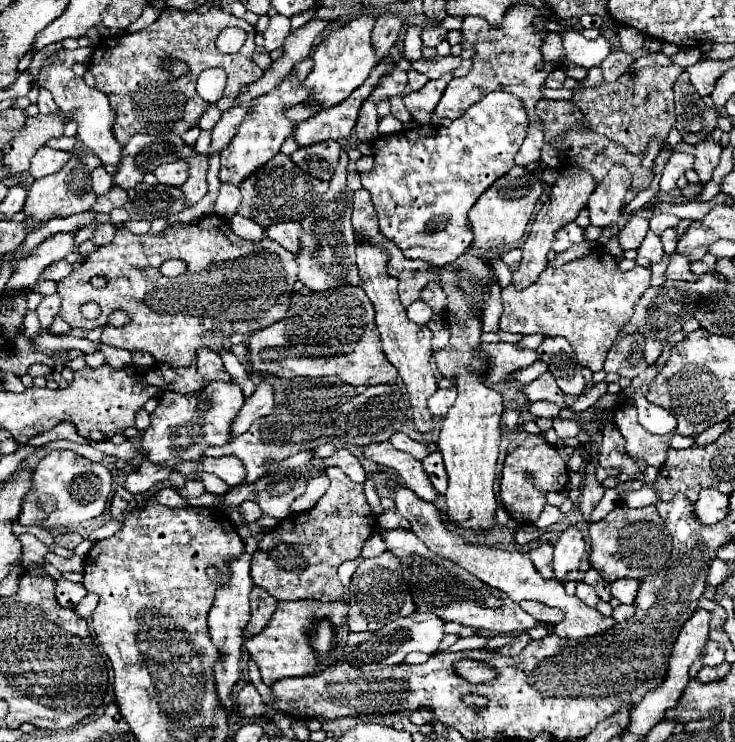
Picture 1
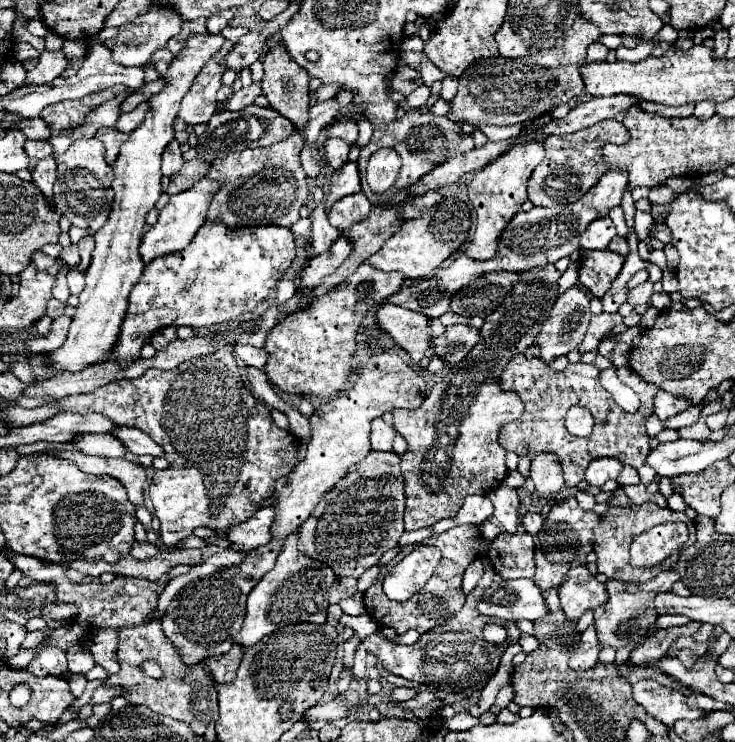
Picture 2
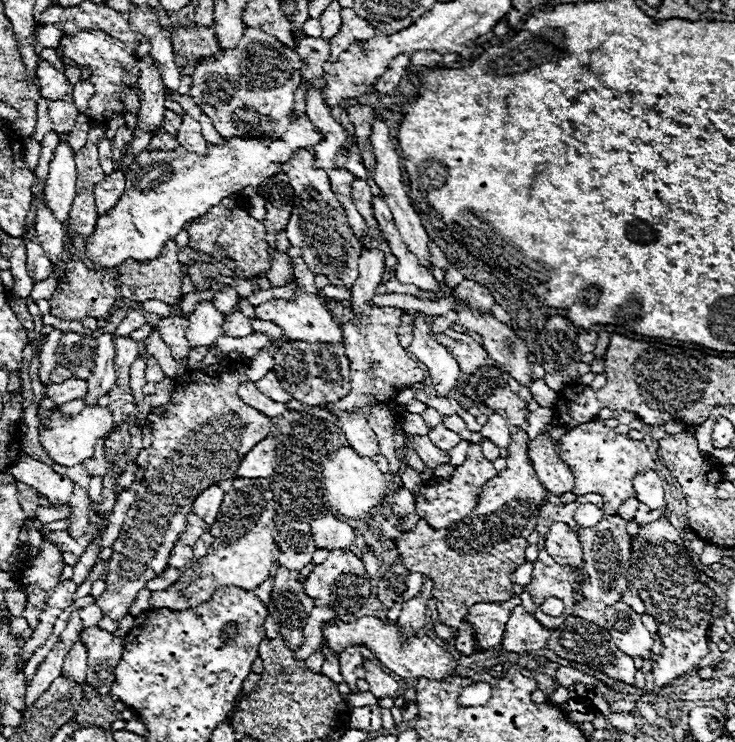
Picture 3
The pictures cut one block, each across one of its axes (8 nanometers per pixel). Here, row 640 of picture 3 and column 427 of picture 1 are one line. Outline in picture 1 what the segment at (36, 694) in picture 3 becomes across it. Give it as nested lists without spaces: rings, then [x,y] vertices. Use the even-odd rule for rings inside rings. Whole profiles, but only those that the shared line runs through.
[[[436,54],[432,58],[424,58],[422,56],[420,60],[410,60],[414,70],[426,74],[432,80],[436,80],[436,78],[440,78],[444,74],[450,74],[454,68],[460,66],[460,62],[462,62],[462,58],[460,56],[452,56],[452,54],[450,56],[438,56]]]

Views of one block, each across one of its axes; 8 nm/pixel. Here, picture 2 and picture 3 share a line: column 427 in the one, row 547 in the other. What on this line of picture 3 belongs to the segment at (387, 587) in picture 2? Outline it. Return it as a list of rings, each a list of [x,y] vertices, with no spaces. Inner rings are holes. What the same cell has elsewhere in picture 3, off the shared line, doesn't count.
[[[556,522],[550,526],[546,534],[546,550],[548,554],[568,568],[582,568],[584,550],[578,540],[578,534],[564,522]]]

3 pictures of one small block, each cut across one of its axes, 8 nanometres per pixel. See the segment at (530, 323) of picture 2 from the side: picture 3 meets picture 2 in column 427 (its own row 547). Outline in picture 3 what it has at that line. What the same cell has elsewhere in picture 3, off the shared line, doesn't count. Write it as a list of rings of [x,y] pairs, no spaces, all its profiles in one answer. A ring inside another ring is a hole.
[[[524,430],[512,434],[508,452],[508,468],[482,488],[478,508],[474,508],[470,516],[452,524],[448,530],[436,532],[438,540],[434,540],[434,530],[424,520],[396,538],[396,550],[406,570],[420,572],[434,580],[434,600],[440,622],[454,630],[454,638],[448,640],[452,646],[456,644],[456,632],[470,604],[484,600],[506,602],[514,596],[510,574],[526,562],[524,550],[528,548],[528,536],[536,526],[542,500],[548,500],[546,488],[538,480],[528,458],[528,434]]]

